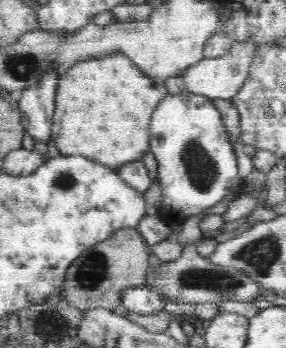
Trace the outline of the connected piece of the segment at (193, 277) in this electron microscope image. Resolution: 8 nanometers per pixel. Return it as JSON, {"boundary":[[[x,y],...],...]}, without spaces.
{"boundary":[[[196,243],[185,244],[181,256],[177,260],[164,261],[160,269],[157,273],[149,269],[145,284],[156,288],[169,299],[191,303],[219,303],[232,300],[245,302],[259,298],[257,294],[260,286],[255,279],[233,266],[209,262],[207,257],[197,253]]]}

